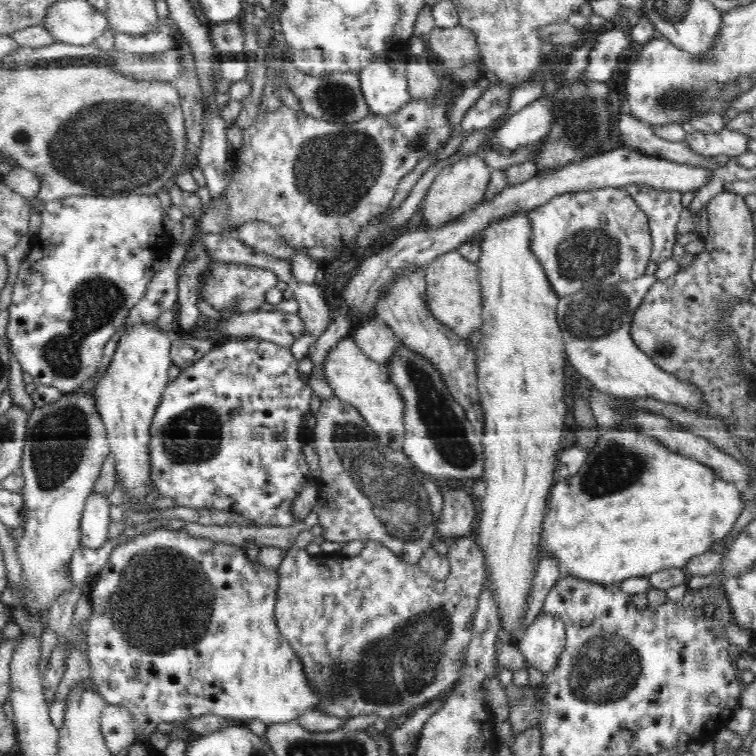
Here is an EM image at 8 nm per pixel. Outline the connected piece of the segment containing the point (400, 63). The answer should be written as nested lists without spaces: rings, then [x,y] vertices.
[[[405,50],[392,54],[386,52],[386,60],[372,62],[359,72],[361,91],[370,113],[386,116],[395,113],[401,106],[411,101],[406,72],[407,60],[403,58],[404,55]]]

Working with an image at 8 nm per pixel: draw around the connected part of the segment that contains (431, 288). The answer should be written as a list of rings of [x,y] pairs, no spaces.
[[[457,250],[441,254],[426,269],[426,302],[432,316],[444,326],[447,326],[456,336],[467,340],[468,336],[481,328],[482,301],[481,286],[477,263],[470,262]]]

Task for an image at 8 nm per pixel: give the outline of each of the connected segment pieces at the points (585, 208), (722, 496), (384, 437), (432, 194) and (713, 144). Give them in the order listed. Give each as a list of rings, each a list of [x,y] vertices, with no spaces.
[[[620,188],[567,192],[530,211],[532,253],[546,271],[558,296],[566,297],[590,284],[614,284],[646,274],[652,237],[648,215]]]
[[[608,429],[600,431],[600,435],[596,446],[590,448],[589,452],[587,452],[587,460],[581,470],[574,477],[557,480],[549,492],[546,514],[543,518],[540,556],[542,553],[545,556],[553,556],[558,561],[561,577],[573,576],[580,580],[599,582],[604,585],[618,585],[626,578],[636,576],[649,577],[655,572],[672,567],[683,569],[686,566],[686,562],[712,549],[715,543],[721,541],[732,531],[732,526],[734,526],[734,522],[736,522],[742,510],[744,510],[745,505],[743,500],[741,500],[742,488],[739,488],[738,485],[724,481],[708,466],[700,465],[700,462],[692,461],[692,459],[678,454],[676,451],[664,448],[660,442],[646,435],[640,436],[634,430]]]
[[[350,335],[339,340],[326,355],[323,373],[335,397],[351,405],[364,417],[380,446],[402,450],[405,436],[404,399],[388,376],[386,367],[368,358]]]
[[[475,154],[464,156],[462,159],[458,159],[458,162],[445,166],[440,174],[436,175],[420,206],[427,226],[444,226],[448,222],[456,222],[464,214],[476,208],[476,205],[482,203],[486,196],[491,174],[492,168]]]
[[[724,126],[724,130],[714,134],[706,134],[705,132],[698,132],[697,130],[688,130],[685,142],[692,152],[704,158],[714,158],[720,154],[726,156],[737,156],[739,154],[748,152],[749,138],[730,130]]]

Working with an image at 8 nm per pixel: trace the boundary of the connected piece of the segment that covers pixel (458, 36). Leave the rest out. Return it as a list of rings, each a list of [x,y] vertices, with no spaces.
[[[459,24],[450,28],[432,29],[425,37],[426,51],[438,60],[478,60],[480,50],[476,35]]]

